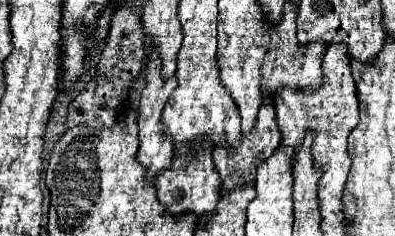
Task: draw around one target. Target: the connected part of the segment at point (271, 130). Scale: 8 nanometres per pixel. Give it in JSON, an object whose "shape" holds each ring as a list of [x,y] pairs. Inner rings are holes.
{"shape":[[[265,92],[265,98],[263,98],[263,104],[259,108],[259,114],[257,114],[257,122],[255,126],[251,128],[251,134],[245,134],[241,136],[239,140],[239,146],[215,146],[213,148],[213,162],[215,162],[215,168],[219,170],[221,174],[221,182],[227,190],[231,188],[237,188],[237,186],[243,186],[247,182],[253,182],[255,180],[255,170],[261,162],[265,162],[273,152],[275,148],[281,144],[281,132],[277,128],[277,122],[275,122],[275,110],[273,110],[273,98],[269,92]]]}

